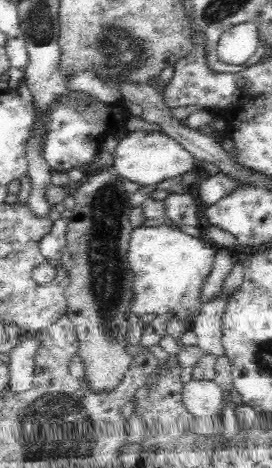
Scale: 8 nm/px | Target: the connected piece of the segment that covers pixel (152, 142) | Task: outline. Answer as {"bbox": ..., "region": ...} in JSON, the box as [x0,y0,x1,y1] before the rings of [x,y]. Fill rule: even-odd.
{"bbox":[112,131,196,186],"region":[[[126,131],[126,136],[118,143],[114,151],[114,156],[112,168],[116,169],[123,179],[136,182],[140,186],[156,185],[158,182],[182,176],[186,171],[196,168],[194,155],[163,131],[159,133]]]}

